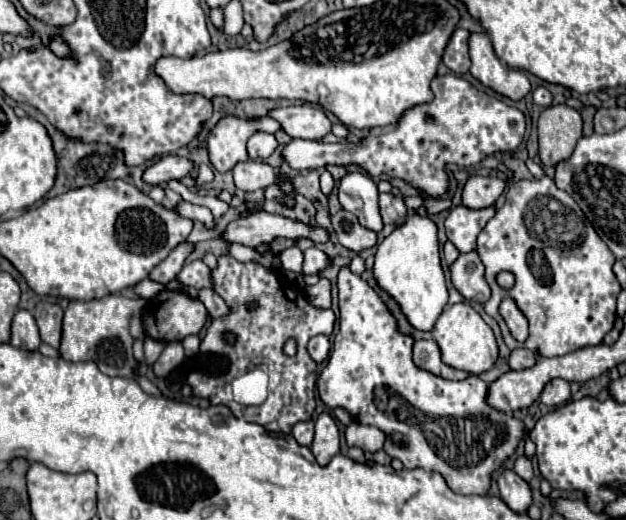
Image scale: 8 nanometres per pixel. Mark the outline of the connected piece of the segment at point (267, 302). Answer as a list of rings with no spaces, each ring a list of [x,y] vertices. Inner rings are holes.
[[[219,257],[219,265],[217,269],[211,273],[213,275],[213,283],[215,283],[215,291],[223,297],[223,301],[231,307],[231,313],[223,319],[213,319],[203,341],[201,341],[201,349],[197,355],[199,367],[187,375],[187,383],[191,385],[191,391],[195,397],[203,397],[209,399],[211,405],[225,405],[231,409],[231,413],[237,419],[245,419],[247,423],[257,423],[261,427],[265,427],[271,433],[285,433],[289,435],[293,425],[299,421],[309,421],[313,417],[315,411],[315,381],[317,381],[317,363],[309,357],[307,353],[307,341],[319,333],[323,335],[331,335],[333,333],[333,321],[335,315],[331,309],[315,309],[309,305],[307,297],[303,291],[299,289],[289,289],[287,285],[283,287],[281,277],[277,273],[273,273],[271,269],[265,269],[259,263],[239,263],[233,257]],[[249,299],[257,299],[259,301],[259,309],[255,311],[247,311],[247,301]],[[225,333],[233,333],[235,335],[235,343],[229,345],[223,335]],[[287,339],[295,339],[297,343],[297,355],[289,357],[283,353],[283,345]],[[255,365],[259,365],[259,369],[263,369],[269,377],[271,377],[271,393],[267,397],[267,401],[259,407],[259,409],[243,409],[241,405],[235,405],[231,401],[231,393],[227,393],[227,381],[231,381],[231,377],[239,377],[239,373],[247,373],[247,369],[255,369]]]

